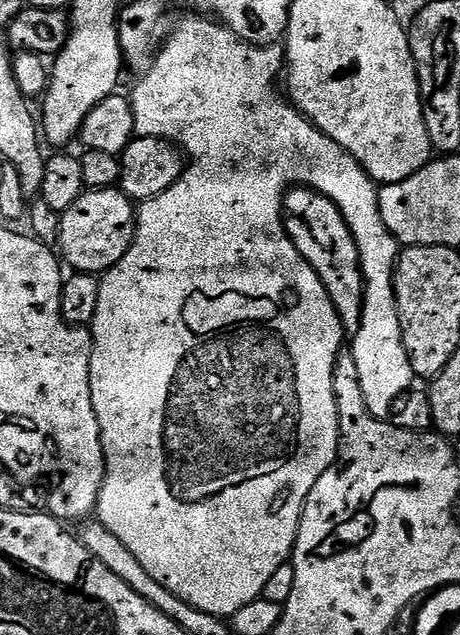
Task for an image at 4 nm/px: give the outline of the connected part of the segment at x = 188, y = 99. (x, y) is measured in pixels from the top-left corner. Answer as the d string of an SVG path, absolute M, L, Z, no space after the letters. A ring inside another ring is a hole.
M187 16L191 17L185 18L184 21L172 31L171 38L169 38L164 45L162 42L161 48L156 52L149 68L140 76L144 77L136 83L135 90L129 93L129 100L133 107L133 119L135 120L135 137L139 139L154 139L157 141L172 142L186 154L190 164L184 168L183 175L180 177L179 182L173 187L169 187L169 191L165 191L160 197L156 197L154 201L145 201L138 206L137 216L135 218L135 238L129 247L129 251L125 251L123 258L121 258L112 269L108 269L106 273L102 274L99 283L97 315L89 327L91 331L91 366L89 367L89 375L91 376L93 411L97 411L97 423L101 427L103 458L107 464L107 477L103 480L103 486L101 487L97 519L105 527L109 527L109 531L113 531L113 535L117 535L117 539L121 539L121 543L125 543L125 547L129 547L129 551L133 551L134 557L141 562L141 567L145 567L145 571L149 571L149 575L153 575L153 579L157 579L157 583L161 583L161 587L169 587L169 591L173 591L173 595L177 595L177 599L185 599L185 603L197 607L197 611L205 611L209 615L217 615L224 619L230 619L237 611L241 611L241 607L245 607L249 603L260 600L265 591L265 583L269 583L269 578L273 576L273 571L277 571L277 567L288 564L291 551L295 547L295 536L299 533L299 520L303 517L303 508L309 499L309 491L313 491L317 479L321 479L321 475L325 475L325 471L329 471L329 467L339 455L339 416L337 415L337 407L335 406L333 377L337 374L337 358L341 353L339 348L342 347L343 341L345 342L343 324L340 323L337 311L329 299L326 284L316 283L312 289L299 289L299 257L295 257L295 249L291 249L291 245L287 245L287 237L283 237L283 229L279 229L279 193L283 193L283 185L291 185L291 181L311 181L311 185L319 185L319 189L323 189L323 198L331 201L335 205L343 205L343 213L347 213L347 221L351 221L351 229L355 229L355 237L359 237L359 249L363 249L363 269L361 270L361 284L364 291L363 321L360 323L357 335L353 339L353 345L355 345L353 356L357 359L355 371L359 374L359 382L361 383L363 394L365 395L367 411L372 413L375 417L384 419L390 418L397 402L402 398L404 393L412 388L413 374L411 371L411 364L409 363L409 355L403 346L401 319L399 318L397 303L395 302L395 263L399 259L401 246L399 242L395 240L395 236L385 227L385 223L381 219L379 189L377 188L376 182L372 181L371 176L369 176L367 172L364 171L342 147L340 147L340 145L333 143L333 139L329 139L325 136L312 121L307 120L294 105L290 104L288 98L284 96L280 90L280 94L275 90L275 84L277 84L278 81L280 84L281 78L285 73L285 53L282 48L253 46L248 43L248 41L242 41L232 29L228 29L226 25L220 23L218 20L212 19L210 16Z

